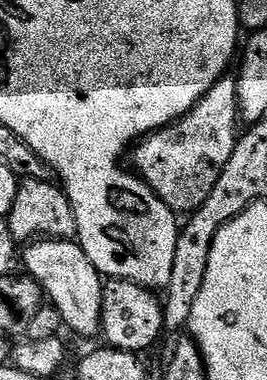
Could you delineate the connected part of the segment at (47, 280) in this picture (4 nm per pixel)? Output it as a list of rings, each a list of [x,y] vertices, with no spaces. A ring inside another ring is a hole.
[[[33,241],[23,249],[22,264],[27,275],[41,285],[49,303],[60,310],[62,323],[68,330],[80,336],[96,336],[101,331],[104,280],[79,243]]]

